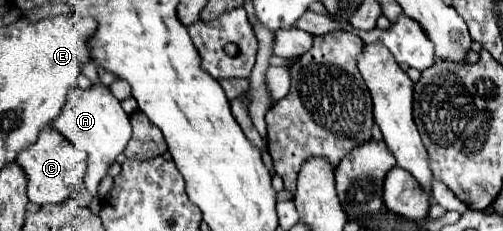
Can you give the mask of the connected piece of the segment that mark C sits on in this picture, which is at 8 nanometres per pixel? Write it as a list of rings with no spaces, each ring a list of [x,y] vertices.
[[[52,123],[46,125],[38,135],[38,141],[30,145],[30,149],[22,149],[22,153],[18,153],[18,165],[22,165],[28,177],[28,199],[36,205],[46,205],[62,203],[68,197],[72,197],[76,191],[84,187],[86,159],[88,159],[86,151],[78,149],[76,145],[70,145],[70,141],[66,141],[52,127]]]

